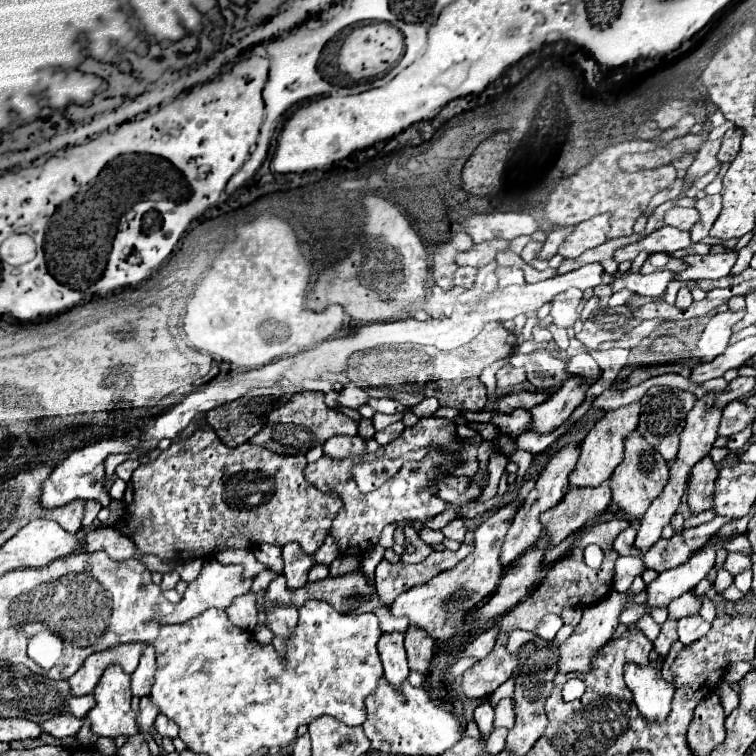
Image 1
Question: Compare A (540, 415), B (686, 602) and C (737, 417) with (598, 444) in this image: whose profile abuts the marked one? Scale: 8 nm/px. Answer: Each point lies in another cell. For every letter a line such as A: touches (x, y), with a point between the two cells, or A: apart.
A: apart
B: apart
C: apart

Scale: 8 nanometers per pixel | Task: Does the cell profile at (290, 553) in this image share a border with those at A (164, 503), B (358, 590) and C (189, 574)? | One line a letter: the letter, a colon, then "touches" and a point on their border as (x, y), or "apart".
A: touches (300, 547)
B: touches (287, 583)
C: apart

